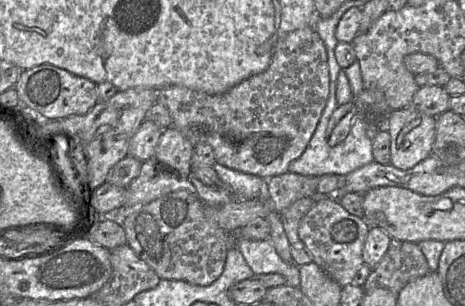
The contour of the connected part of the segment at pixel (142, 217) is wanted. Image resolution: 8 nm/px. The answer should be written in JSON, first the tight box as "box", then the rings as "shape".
{"box":[120,190,231,286],"shape":[[[178,190],[135,210],[129,210],[120,217],[127,244],[161,279],[183,280],[194,285],[208,286],[222,274],[227,250],[231,248],[230,233],[223,230],[215,220],[208,217],[208,206],[198,196],[187,190]]]}

